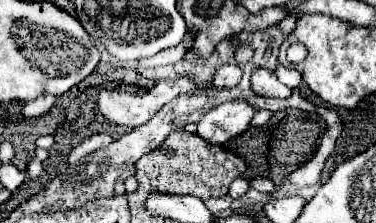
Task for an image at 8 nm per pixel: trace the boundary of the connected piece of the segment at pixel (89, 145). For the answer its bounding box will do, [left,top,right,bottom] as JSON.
[68,133,113,164]

